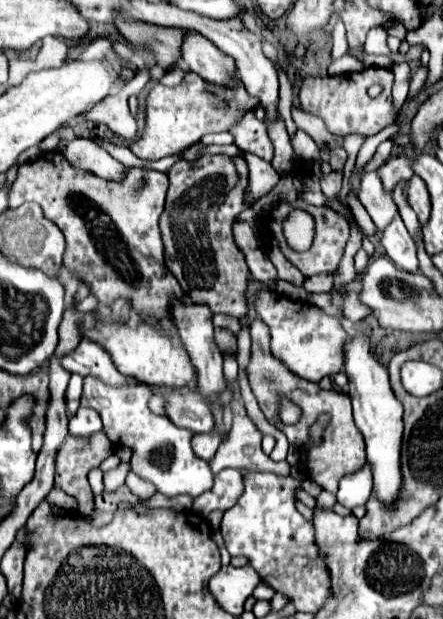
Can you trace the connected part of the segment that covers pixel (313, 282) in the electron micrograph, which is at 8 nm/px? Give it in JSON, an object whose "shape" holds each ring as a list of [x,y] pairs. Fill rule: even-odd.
{"shape":[[[314,275],[306,279],[304,289],[310,293],[328,293],[328,289],[332,289],[332,275]]]}

